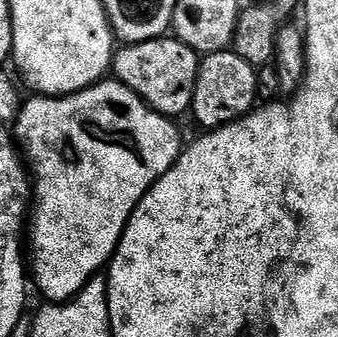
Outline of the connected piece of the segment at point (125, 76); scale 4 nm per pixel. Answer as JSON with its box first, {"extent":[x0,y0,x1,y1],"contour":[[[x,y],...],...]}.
{"extent":[113,37,200,117],"contour":[[[163,37],[119,46],[114,52],[113,78],[136,93],[153,111],[179,117],[191,110],[190,102],[196,89],[200,56],[179,39]]]}

